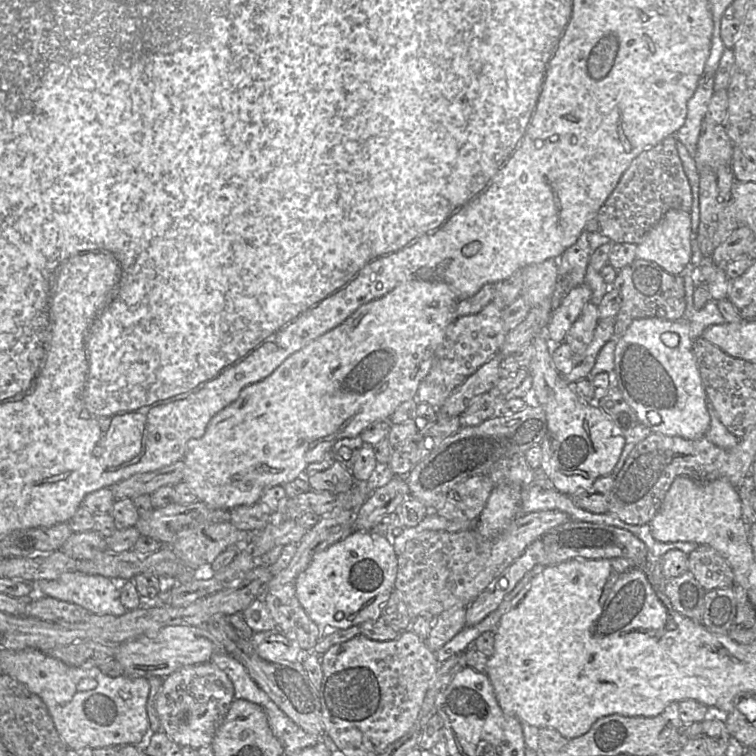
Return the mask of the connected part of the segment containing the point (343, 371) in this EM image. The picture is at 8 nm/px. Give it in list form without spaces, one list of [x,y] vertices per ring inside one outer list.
[[[415,280],[399,285],[381,298],[362,305],[342,324],[291,355],[271,375],[262,381],[244,388],[235,401],[217,412],[209,421],[204,434],[190,442],[183,458],[185,470],[182,481],[187,483],[198,501],[205,503],[211,508],[231,510],[237,506],[249,506],[259,502],[265,488],[285,485],[303,476],[306,467],[315,461],[321,460],[327,451],[332,451],[333,445],[338,440],[359,436],[363,430],[374,422],[389,420],[401,403],[415,398],[420,382],[428,374],[432,366],[435,351],[442,343],[447,327],[458,318],[456,315],[458,301],[460,300],[457,299],[450,286],[446,283]]]

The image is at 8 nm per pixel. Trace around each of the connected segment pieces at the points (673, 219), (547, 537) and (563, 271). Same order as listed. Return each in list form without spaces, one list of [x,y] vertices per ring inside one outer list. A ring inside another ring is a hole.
[[[670,209],[637,244],[636,258],[653,261],[666,272],[679,275],[691,260],[691,239],[690,213]]]
[[[570,520],[542,535],[543,551],[539,565],[549,566],[571,559],[611,559],[622,557],[645,565],[650,559],[646,545],[631,532],[615,526]]]
[[[583,230],[577,241],[558,258],[558,275],[566,279],[571,289],[585,282],[586,269],[592,254],[588,241],[589,232]]]

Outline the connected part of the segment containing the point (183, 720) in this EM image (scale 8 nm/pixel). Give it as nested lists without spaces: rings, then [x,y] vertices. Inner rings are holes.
[[[210,661],[179,668],[162,679],[155,697],[161,731],[180,747],[198,749],[210,745],[233,699],[232,682],[225,672]]]

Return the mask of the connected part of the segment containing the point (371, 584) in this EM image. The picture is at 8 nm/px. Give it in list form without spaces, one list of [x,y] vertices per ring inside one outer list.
[[[353,531],[340,541],[313,556],[307,567],[295,578],[295,596],[318,628],[318,639],[338,630],[345,630],[361,623],[380,618],[383,605],[387,602],[397,573],[397,556],[392,543],[371,531]]]

